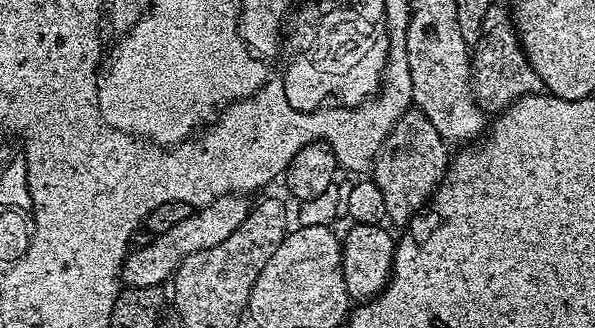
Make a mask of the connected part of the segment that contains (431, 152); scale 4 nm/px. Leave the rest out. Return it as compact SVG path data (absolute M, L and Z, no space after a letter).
M409 108L400 117L398 124L394 124L390 136L386 136L376 161L370 167L371 181L376 182L382 192L384 212L387 221L393 222L393 227L407 226L414 215L427 207L448 172L448 150L449 143L445 142L434 124L430 124L430 120L420 110Z

